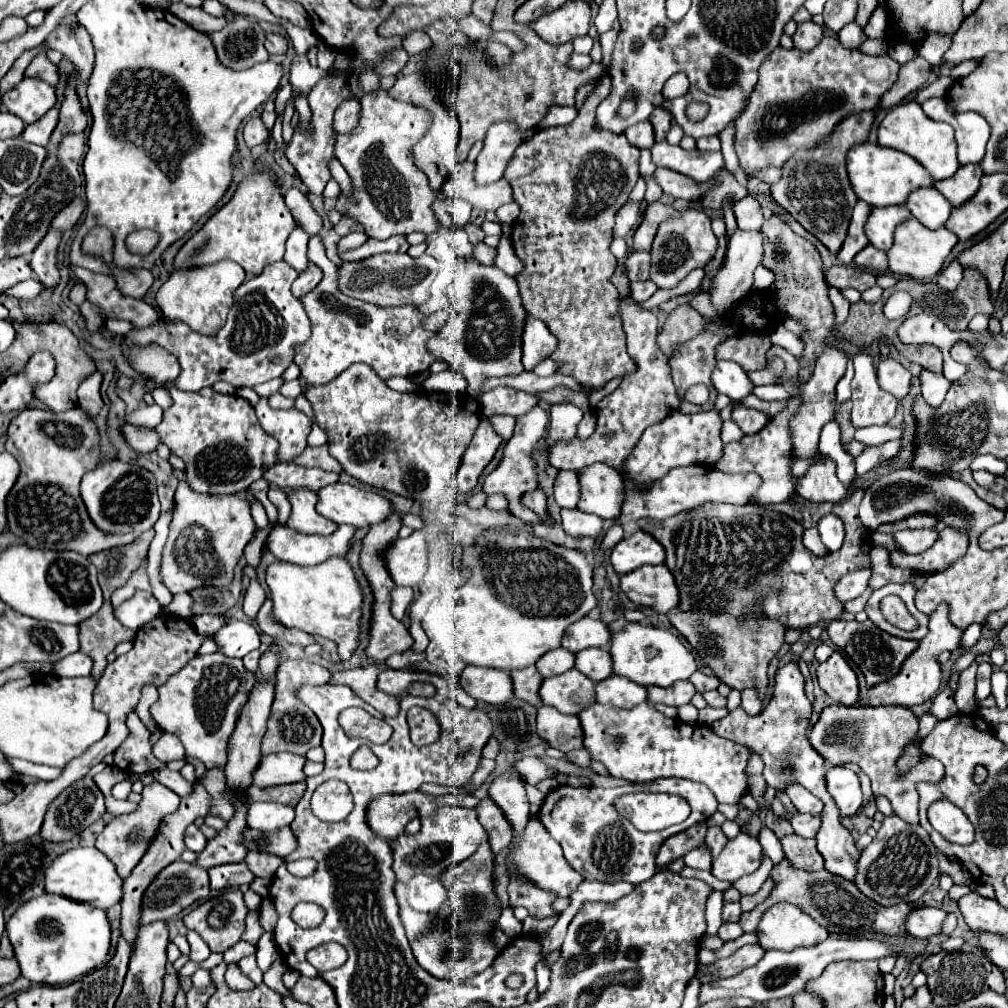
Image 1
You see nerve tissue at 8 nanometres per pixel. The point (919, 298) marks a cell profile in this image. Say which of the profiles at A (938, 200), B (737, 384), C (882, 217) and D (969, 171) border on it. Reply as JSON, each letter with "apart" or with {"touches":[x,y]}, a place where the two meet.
{"A":"apart","B":"apart","C":"apart","D":"apart"}

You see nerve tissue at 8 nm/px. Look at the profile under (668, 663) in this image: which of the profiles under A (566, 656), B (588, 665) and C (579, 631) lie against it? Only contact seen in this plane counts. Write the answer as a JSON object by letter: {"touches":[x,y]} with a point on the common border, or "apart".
{"A":"apart","B":{"touches":[612,661]},"C":{"touches":[609,640]}}

